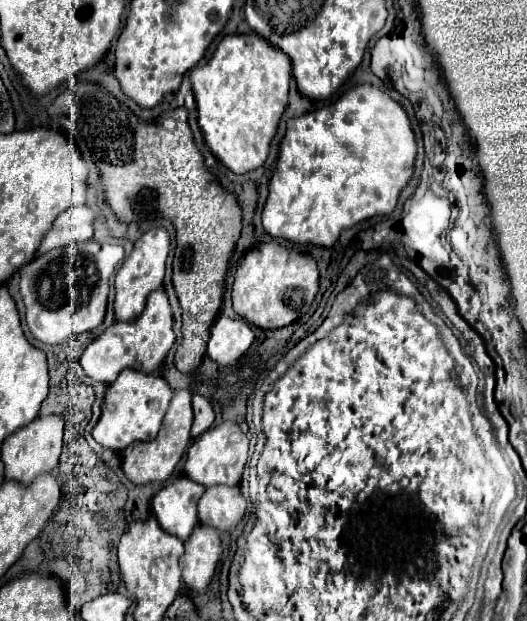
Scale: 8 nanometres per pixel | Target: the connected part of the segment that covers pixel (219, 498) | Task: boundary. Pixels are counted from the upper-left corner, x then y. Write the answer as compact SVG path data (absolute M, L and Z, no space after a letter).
M210 486L198 502L198 514L202 526L226 532L244 518L246 500L238 486Z

